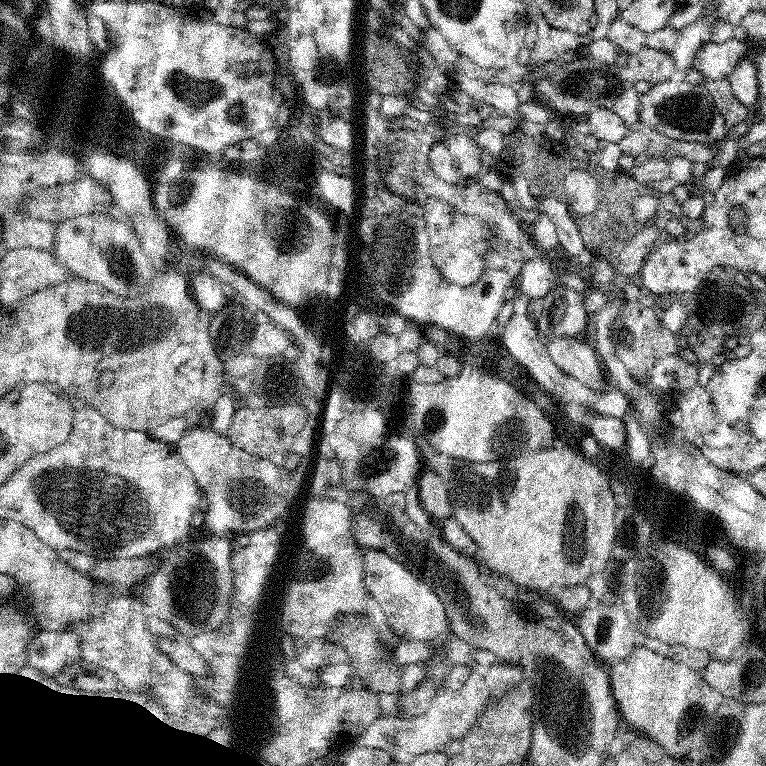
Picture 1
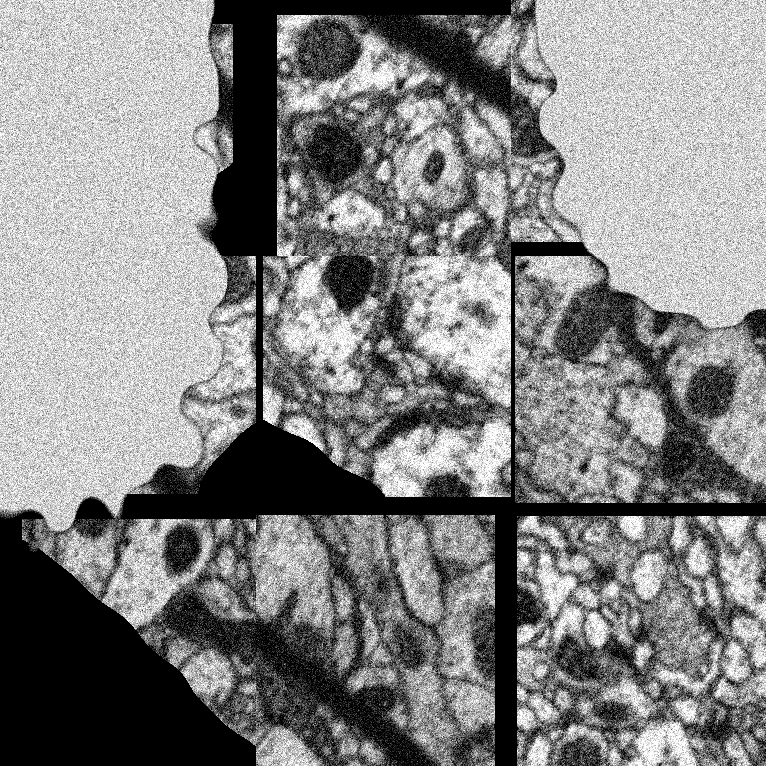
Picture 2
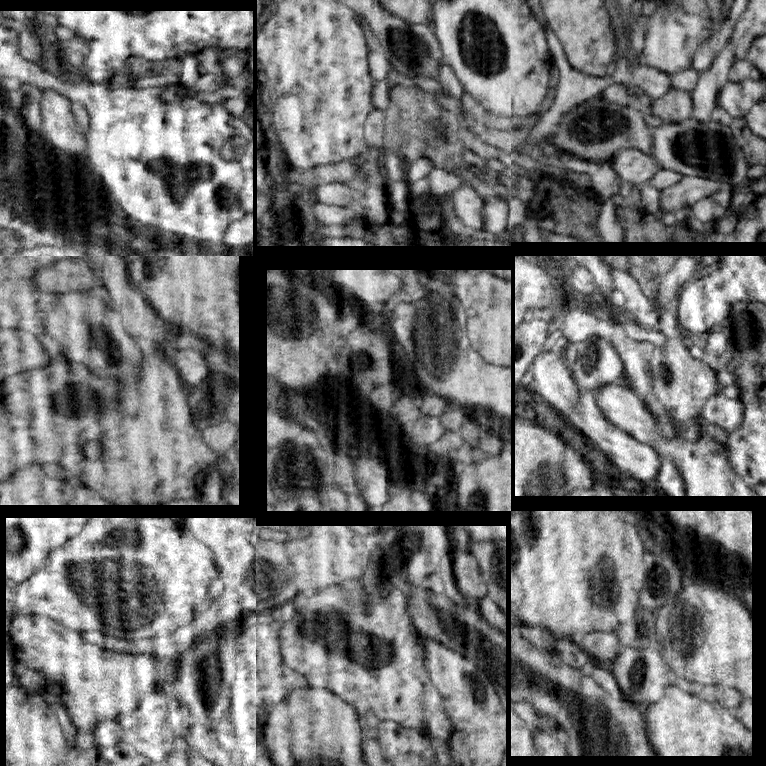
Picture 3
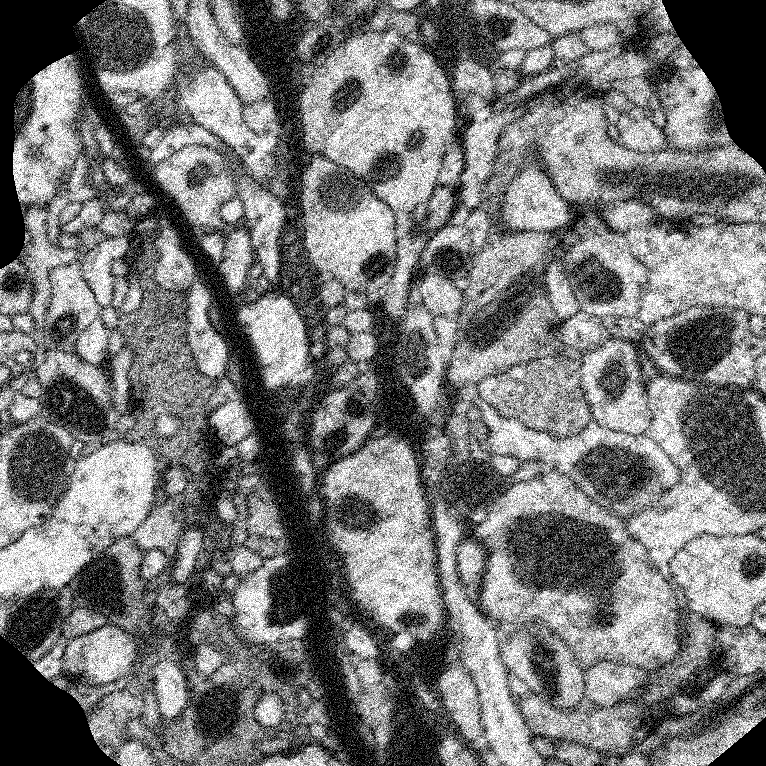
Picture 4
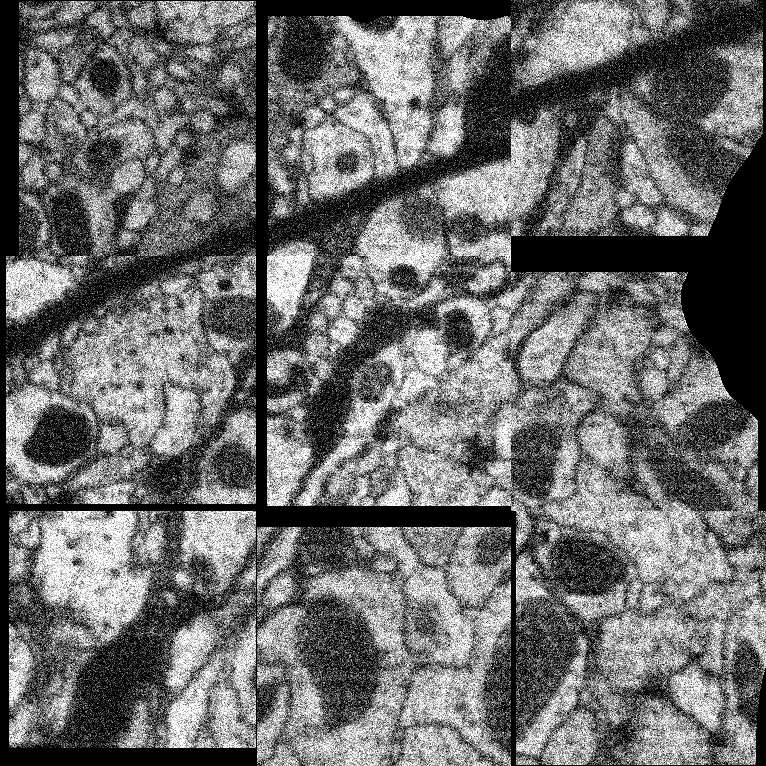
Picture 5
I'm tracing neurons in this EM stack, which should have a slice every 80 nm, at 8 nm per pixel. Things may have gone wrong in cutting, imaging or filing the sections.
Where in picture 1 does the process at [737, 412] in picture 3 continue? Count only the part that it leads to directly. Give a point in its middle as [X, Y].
[672, 373]

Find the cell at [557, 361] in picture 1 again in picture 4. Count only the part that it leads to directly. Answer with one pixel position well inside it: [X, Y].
[232, 274]

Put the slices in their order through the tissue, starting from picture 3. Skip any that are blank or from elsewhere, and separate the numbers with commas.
3, 1, 2, 5, 4

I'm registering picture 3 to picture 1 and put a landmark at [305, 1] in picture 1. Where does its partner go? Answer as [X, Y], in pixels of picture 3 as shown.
[284, 59]

